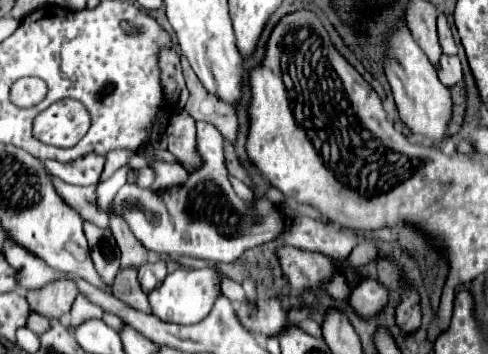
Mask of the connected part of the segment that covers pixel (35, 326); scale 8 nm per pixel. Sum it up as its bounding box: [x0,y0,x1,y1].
[27,312,50,334]

